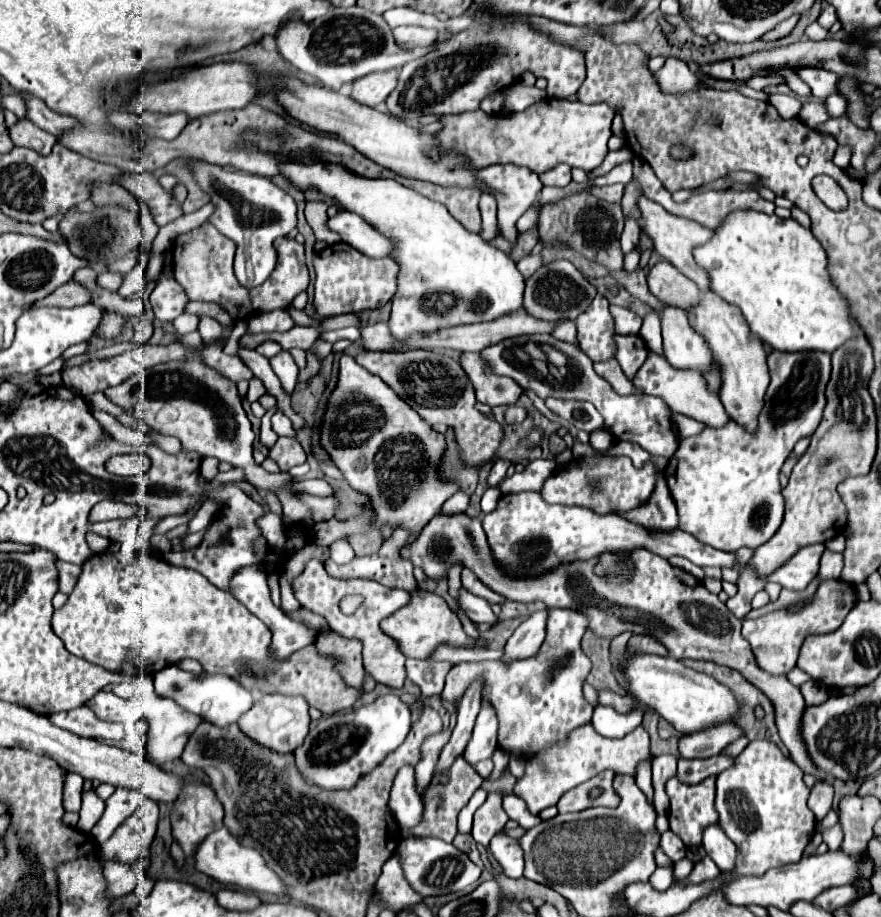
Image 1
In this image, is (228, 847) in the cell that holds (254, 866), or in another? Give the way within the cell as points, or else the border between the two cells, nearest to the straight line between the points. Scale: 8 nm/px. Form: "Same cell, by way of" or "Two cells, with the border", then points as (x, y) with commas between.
Same cell, by way of (254, 861), (226, 858)

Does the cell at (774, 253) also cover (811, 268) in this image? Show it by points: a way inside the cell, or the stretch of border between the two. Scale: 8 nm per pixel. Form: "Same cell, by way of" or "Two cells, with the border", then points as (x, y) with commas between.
Same cell, by way of (793, 265)

